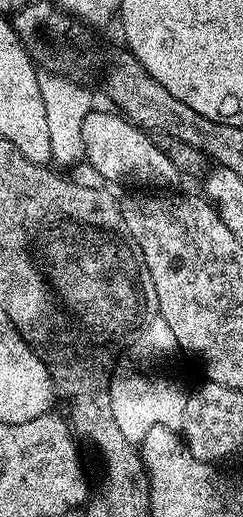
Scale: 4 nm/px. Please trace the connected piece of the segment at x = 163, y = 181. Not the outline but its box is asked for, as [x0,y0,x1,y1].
[82,109,178,189]

